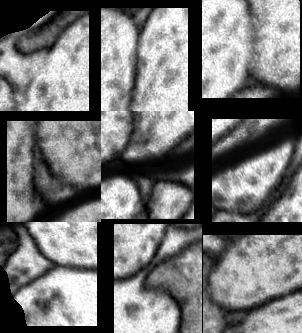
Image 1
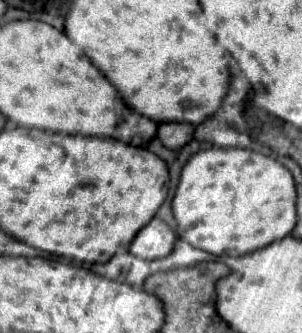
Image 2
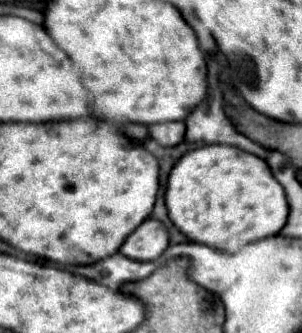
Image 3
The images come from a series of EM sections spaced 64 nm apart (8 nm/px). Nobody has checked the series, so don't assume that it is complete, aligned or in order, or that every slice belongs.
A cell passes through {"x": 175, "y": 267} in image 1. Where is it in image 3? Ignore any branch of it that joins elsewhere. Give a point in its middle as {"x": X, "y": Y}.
{"x": 176, "y": 313}

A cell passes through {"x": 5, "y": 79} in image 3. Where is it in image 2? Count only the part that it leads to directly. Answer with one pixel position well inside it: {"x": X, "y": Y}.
{"x": 40, "y": 80}

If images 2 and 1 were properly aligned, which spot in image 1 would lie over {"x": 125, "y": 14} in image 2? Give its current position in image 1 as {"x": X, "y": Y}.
{"x": 83, "y": 53}

